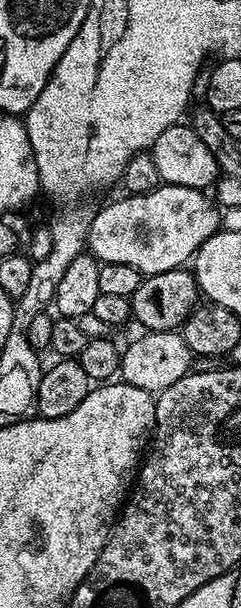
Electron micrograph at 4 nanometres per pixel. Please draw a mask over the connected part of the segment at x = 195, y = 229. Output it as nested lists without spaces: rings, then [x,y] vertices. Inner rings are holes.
[[[161,183],[146,195],[121,198],[100,210],[88,228],[87,248],[101,263],[126,263],[138,267],[142,275],[179,269],[221,228],[221,210],[207,192],[198,189]]]

